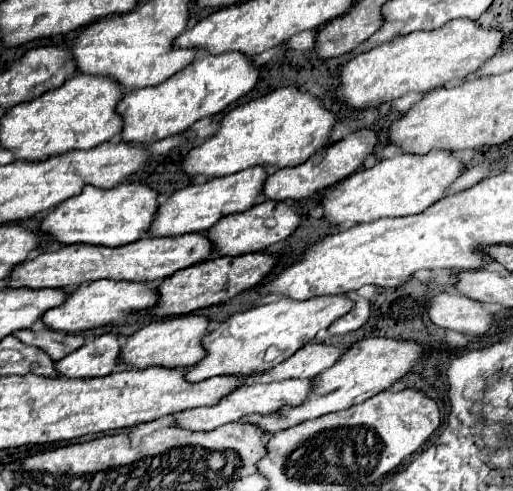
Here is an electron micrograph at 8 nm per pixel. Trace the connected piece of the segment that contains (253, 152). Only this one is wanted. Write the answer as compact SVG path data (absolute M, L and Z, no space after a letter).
M299 87L275 89L269 95L231 109L213 137L189 151L183 161L183 171L189 175L221 177L255 165L279 169L299 165L329 145L329 135L337 119L337 113L327 111L319 97Z

